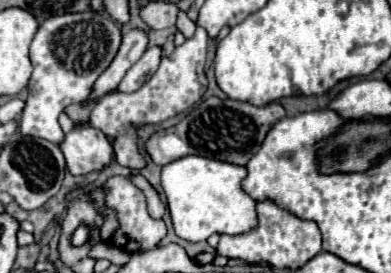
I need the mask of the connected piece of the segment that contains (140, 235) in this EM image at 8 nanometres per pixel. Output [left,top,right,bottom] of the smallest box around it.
[100,175,166,253]

